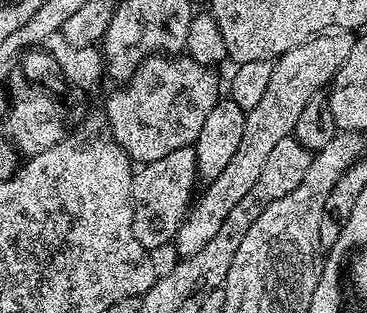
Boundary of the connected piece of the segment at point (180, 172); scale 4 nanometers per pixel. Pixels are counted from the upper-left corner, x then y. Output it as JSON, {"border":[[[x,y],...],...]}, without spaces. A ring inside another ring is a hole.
{"border":[[[192,145],[179,147],[179,151],[163,155],[163,159],[146,161],[134,172],[131,231],[135,231],[135,239],[139,239],[145,249],[156,251],[176,238],[181,222],[191,208],[196,185],[199,185],[199,178],[195,148]]]}

